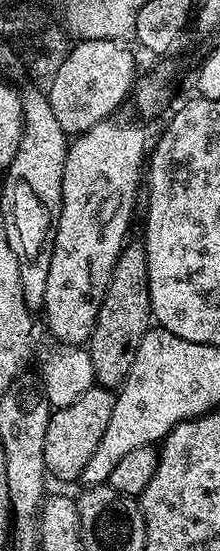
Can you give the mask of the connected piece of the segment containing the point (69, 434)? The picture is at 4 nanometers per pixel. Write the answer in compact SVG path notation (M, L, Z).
M94 384L75 400L75 404L67 404L67 408L56 408L50 413L43 444L43 460L50 479L75 483L80 479L83 468L87 468L87 460L91 460L95 448L99 448L99 440L103 440L103 432L107 432L107 424L111 424L116 399L117 394L110 387Z

